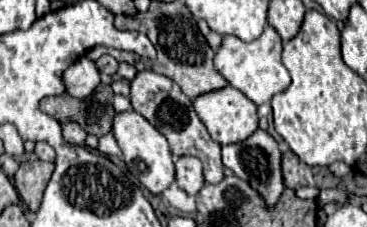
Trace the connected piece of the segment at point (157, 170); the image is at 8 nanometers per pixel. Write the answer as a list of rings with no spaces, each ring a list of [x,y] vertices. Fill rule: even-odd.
[[[127,110],[127,112],[119,112],[113,120],[113,136],[117,138],[117,144],[123,152],[123,160],[129,168],[129,172],[153,194],[163,192],[173,180],[175,180],[175,168],[173,168],[173,156],[167,144],[167,138],[155,128],[151,126],[141,114],[137,114],[135,110]]]

